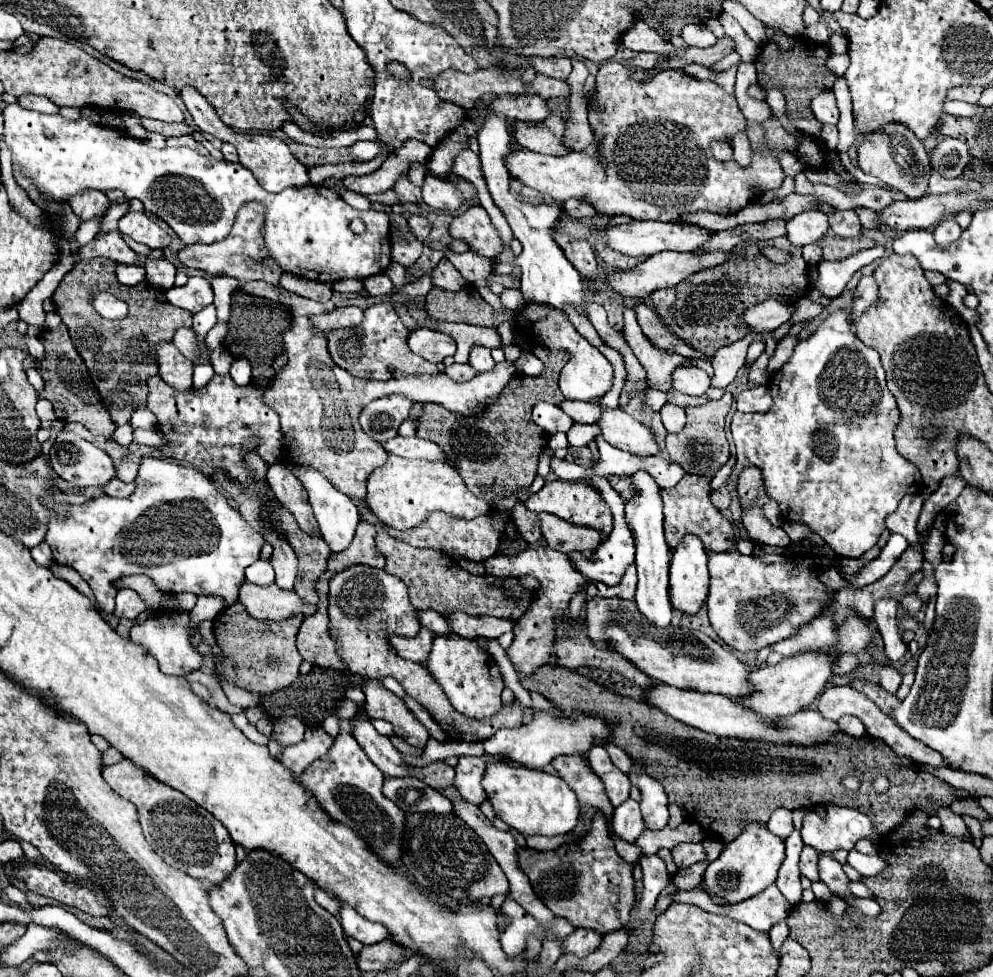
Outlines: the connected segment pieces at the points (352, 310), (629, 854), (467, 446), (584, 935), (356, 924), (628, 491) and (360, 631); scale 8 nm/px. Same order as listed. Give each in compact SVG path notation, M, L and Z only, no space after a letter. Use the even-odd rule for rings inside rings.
M344 306L344 308L336 308L332 312L326 314L318 314L318 316L310 316L314 328L318 328L320 332L330 332L334 328L346 328L346 326L358 326L362 322L362 308L358 306Z
M614 838L614 844L616 844L618 854L620 854L624 860L632 862L632 864L636 864L636 862L638 862L638 858L642 856L642 852L640 852L640 848L638 848L636 844L626 844L626 842L618 840L618 838Z
M534 344L534 354L538 352L538 358L546 366L546 376L526 376L516 374L512 380L504 386L502 394L496 400L490 400L484 408L484 414L478 416L462 416L452 414L440 404L426 404L424 416L420 422L420 428L416 432L418 438L436 442L446 450L446 454L458 464L458 472L464 478L466 486L480 498L482 486L496 486L498 490L516 494L518 490L524 490L532 484L536 478L538 468L538 456L546 448L550 436L540 430L540 426L532 420L532 408L538 402L550 402L550 404L562 404L566 398L560 394L558 388L558 374L562 366L568 362L570 354L566 352L554 352L548 350L542 344ZM528 412L528 420L526 420Z
M576 928L568 938L566 938L566 948L564 952L568 954L576 954L578 958L588 956L590 952L598 950L602 944L602 934L596 930L588 930L588 928Z
M344 904L344 932L356 940L360 940L364 946L378 944L388 938L388 932L384 926L376 922L368 922L366 918L358 916L350 906Z
M608 476L610 486L624 498L624 502L628 502L634 494L634 486L632 486L632 476Z
M352 566L330 580L330 596L328 596L328 630L336 642L338 656L346 664L352 674L366 678L396 678L408 696L416 698L430 716L438 722L438 726L448 734L448 740L462 742L482 742L488 740L500 728L518 728L522 726L522 706L514 700L508 706L502 706L498 714L492 718L474 720L452 708L448 696L442 686L432 678L426 666L416 664L412 660L404 660L390 646L390 636L406 636L412 638L420 630L420 622L416 618L416 608L408 600L408 590L398 578L392 578L384 570L370 566Z

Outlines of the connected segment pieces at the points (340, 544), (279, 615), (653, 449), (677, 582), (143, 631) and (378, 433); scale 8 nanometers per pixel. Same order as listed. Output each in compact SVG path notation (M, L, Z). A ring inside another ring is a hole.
M286 464L286 468L300 480L300 484L308 490L308 496L310 496L310 506L314 510L314 516L318 520L318 528L320 528L320 534L324 538L324 542L330 546L330 552L342 552L346 546L350 546L352 538L354 538L354 530L360 522L360 514L358 514L358 508L356 504L352 502L352 498L348 498L346 494L342 494L340 490L336 490L328 478L324 478L318 470L314 468L308 468L308 466L292 466L292 464Z
M248 580L240 584L238 602L256 620L284 620L294 614L312 614L314 604L304 604L296 592L280 590L276 584L258 586Z
M602 410L602 420L598 422L604 440L624 452L636 454L636 456L658 456L660 448L654 440L654 434L650 428L646 428L642 422L626 414L624 410Z
M694 536L682 538L670 562L670 602L682 614L696 614L708 596L708 556Z
M168 612L161 613L156 617L151 617L146 622L138 622L130 628L130 640L144 646L146 650L150 650L150 654L158 660L160 670L168 676L186 676L194 670L200 670L202 658L198 652L194 652L194 648L190 646L188 640L187 626L190 622L189 612Z
M384 396L372 400L360 412L362 430L372 436L376 442L386 442L398 434L398 426L408 418L412 408L412 400L406 396Z

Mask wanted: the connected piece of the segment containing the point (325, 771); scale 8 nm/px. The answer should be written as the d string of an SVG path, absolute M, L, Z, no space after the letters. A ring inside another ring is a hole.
M342 698L336 704L336 716L344 718L340 722L340 734L336 736L332 748L328 750L326 760L314 760L304 774L300 776L300 782L318 798L322 808L338 822L350 826L352 830L358 830L358 834L370 844L370 848L388 864L402 866L400 864L400 838L404 830L404 812L382 794L384 774L368 760L368 756L360 750L358 742L354 740L350 732L350 722L356 716L358 706L352 704L352 700Z

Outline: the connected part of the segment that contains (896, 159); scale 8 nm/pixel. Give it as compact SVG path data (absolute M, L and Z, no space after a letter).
M888 126L884 134L872 134L868 142L860 142L860 140L856 142L858 142L856 150L858 150L860 168L866 174L872 174L886 186L900 190L910 200L918 200L926 196L932 172L930 156L926 154L922 142L914 134L910 134L910 130L904 130L904 126Z

